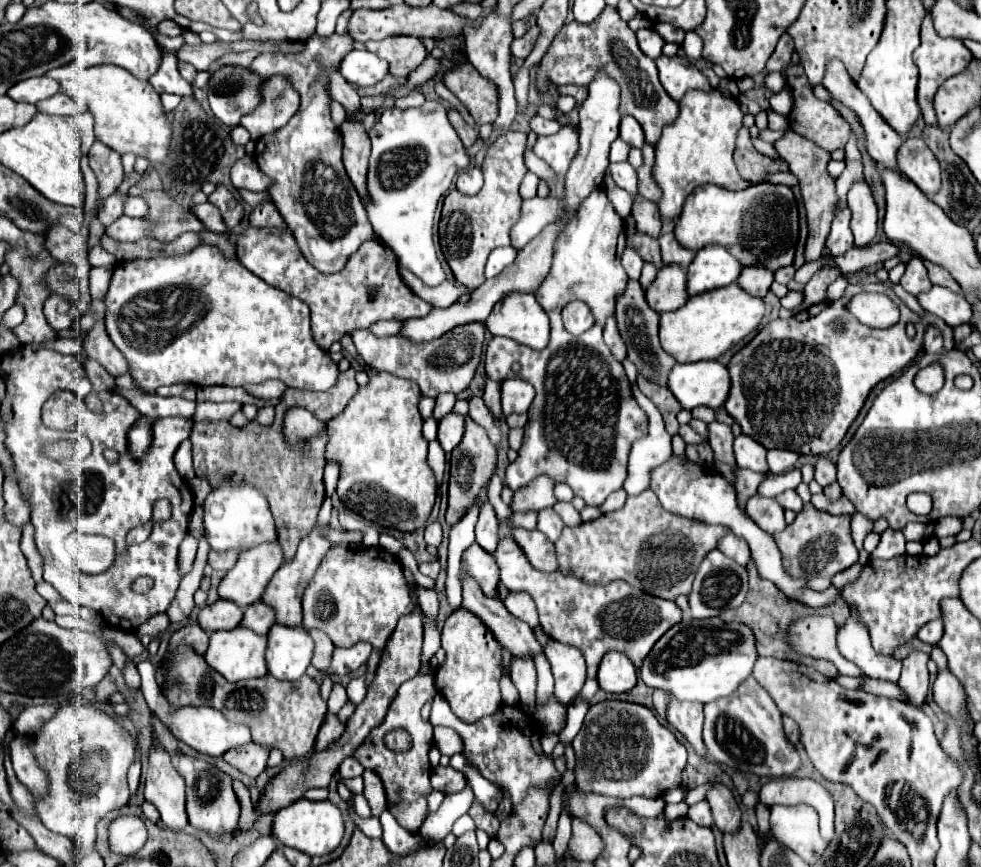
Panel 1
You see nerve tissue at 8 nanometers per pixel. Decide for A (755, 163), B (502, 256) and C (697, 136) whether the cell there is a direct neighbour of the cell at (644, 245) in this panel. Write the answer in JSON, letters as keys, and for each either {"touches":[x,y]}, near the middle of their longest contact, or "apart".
{"A":"apart","B":"apart","C":"apart"}

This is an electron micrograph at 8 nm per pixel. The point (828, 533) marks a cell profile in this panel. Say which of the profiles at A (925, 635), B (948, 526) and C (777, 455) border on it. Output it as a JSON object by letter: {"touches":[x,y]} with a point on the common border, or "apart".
{"A":"apart","B":"apart","C":"apart"}

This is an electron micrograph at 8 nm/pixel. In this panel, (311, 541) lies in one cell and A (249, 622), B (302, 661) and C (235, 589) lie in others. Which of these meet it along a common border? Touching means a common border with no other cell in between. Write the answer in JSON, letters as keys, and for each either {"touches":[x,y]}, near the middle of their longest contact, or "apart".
{"A":{"touches":[270,607]},"B":{"touches":[288,625]},"C":{"touches":[270,579]}}

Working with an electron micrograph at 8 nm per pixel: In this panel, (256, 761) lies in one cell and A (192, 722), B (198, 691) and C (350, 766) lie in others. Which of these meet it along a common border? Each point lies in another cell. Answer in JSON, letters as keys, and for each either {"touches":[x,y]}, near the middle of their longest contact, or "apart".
{"A":{"touches":[235,746]},"B":{"touches":[261,745]},"C":"apart"}

